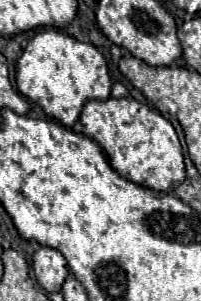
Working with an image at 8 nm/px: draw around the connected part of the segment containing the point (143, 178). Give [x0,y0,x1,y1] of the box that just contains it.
[81,97,185,193]

